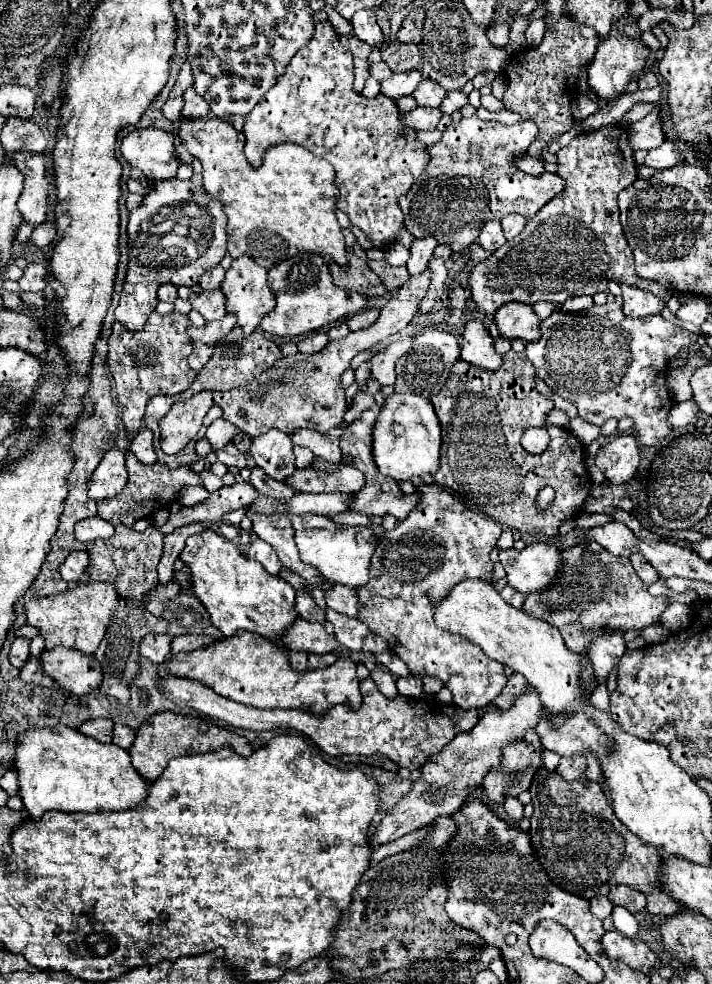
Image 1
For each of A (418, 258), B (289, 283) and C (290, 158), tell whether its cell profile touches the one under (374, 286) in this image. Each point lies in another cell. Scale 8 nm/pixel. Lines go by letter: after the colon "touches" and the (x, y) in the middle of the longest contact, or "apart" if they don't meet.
A: apart
B: touches (348, 289)
C: touches (347, 261)

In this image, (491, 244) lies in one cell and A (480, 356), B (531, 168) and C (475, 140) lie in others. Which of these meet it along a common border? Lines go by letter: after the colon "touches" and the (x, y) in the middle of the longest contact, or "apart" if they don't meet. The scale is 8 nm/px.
A: apart
B: apart
C: touches (484, 224)

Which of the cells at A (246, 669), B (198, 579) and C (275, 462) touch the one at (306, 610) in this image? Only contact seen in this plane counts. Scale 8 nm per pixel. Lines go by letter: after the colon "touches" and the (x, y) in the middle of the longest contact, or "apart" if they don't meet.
A: apart
B: touches (294, 604)
C: apart

